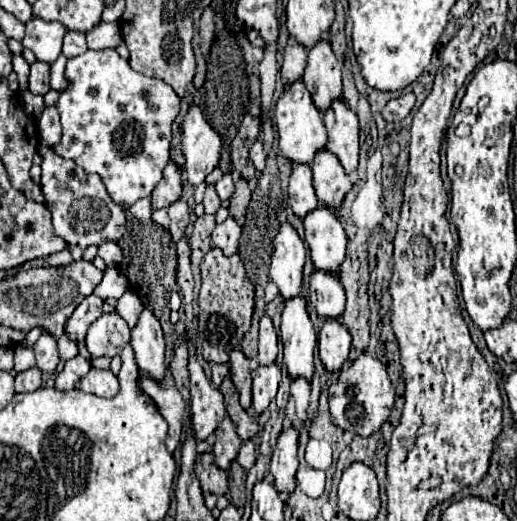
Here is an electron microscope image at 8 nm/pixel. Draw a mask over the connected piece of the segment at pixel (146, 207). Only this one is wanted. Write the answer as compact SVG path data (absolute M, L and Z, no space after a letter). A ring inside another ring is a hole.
M141 198L141 200L137 200L131 208L129 208L129 212L135 216L135 218L139 218L139 220L143 220L143 222L149 222L151 220L151 198Z

